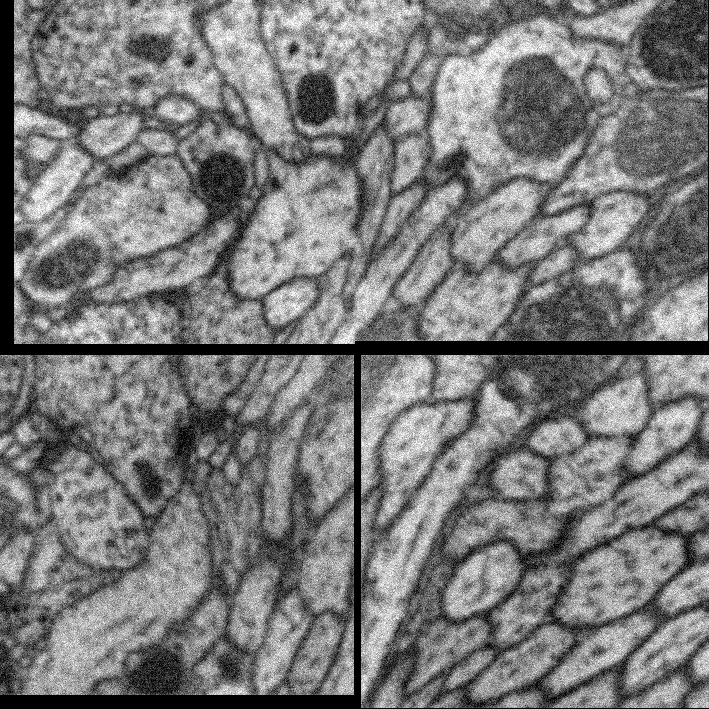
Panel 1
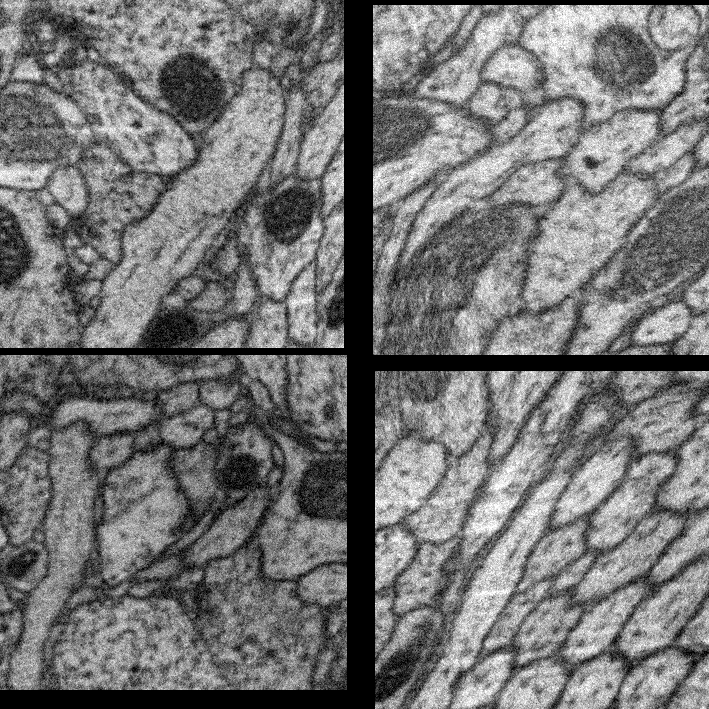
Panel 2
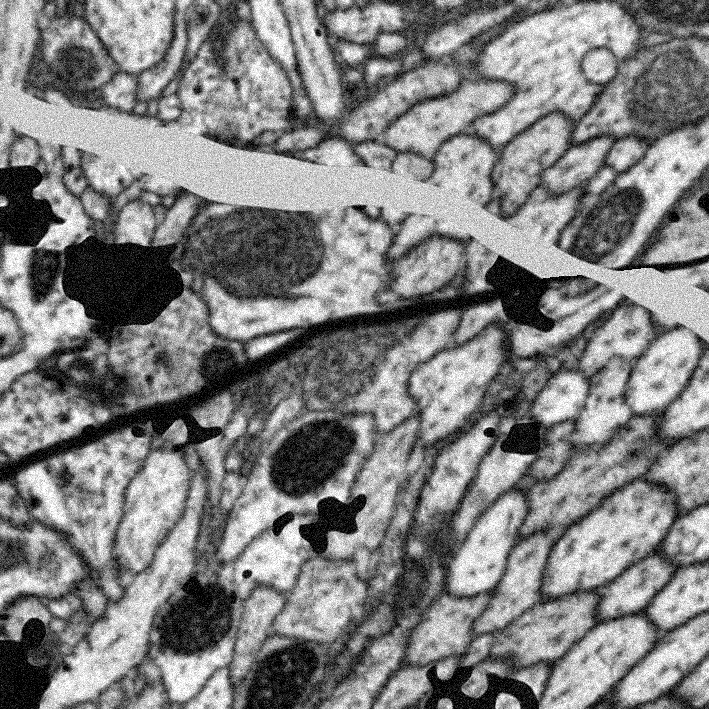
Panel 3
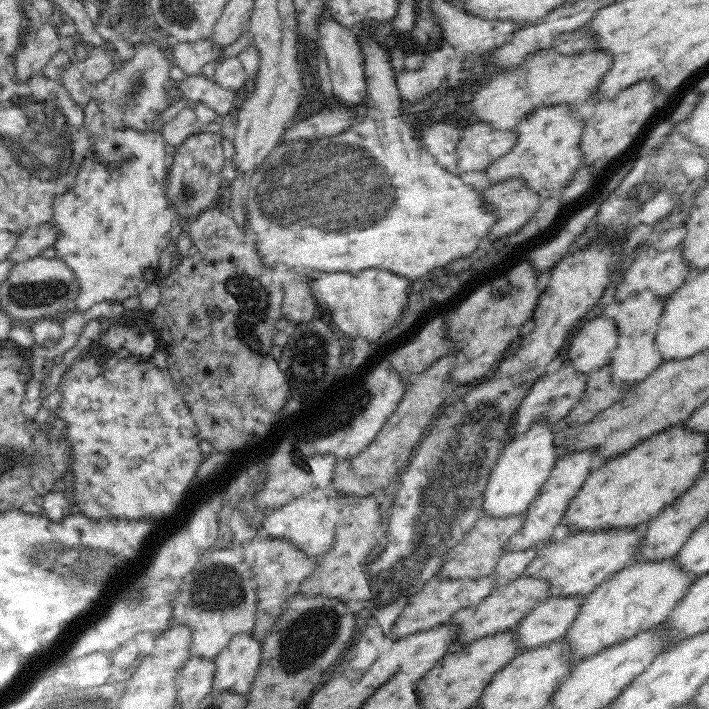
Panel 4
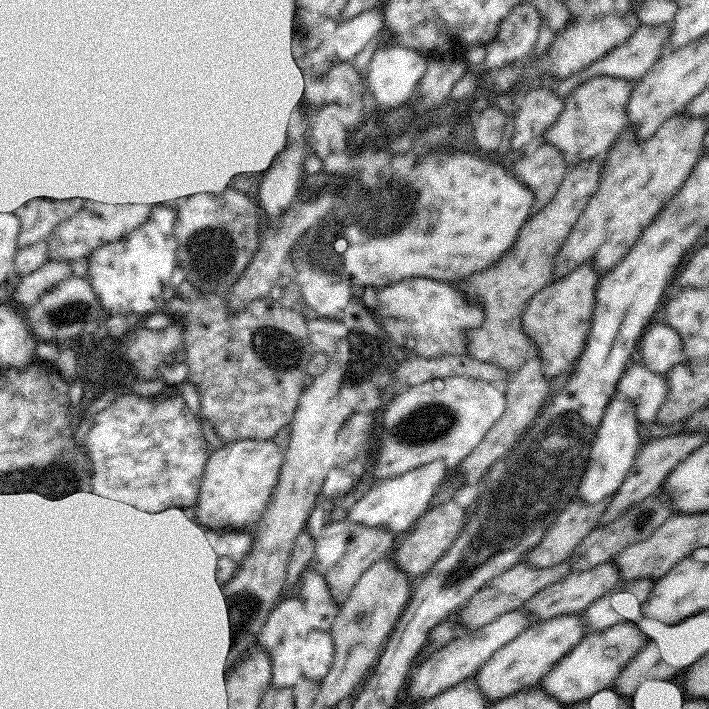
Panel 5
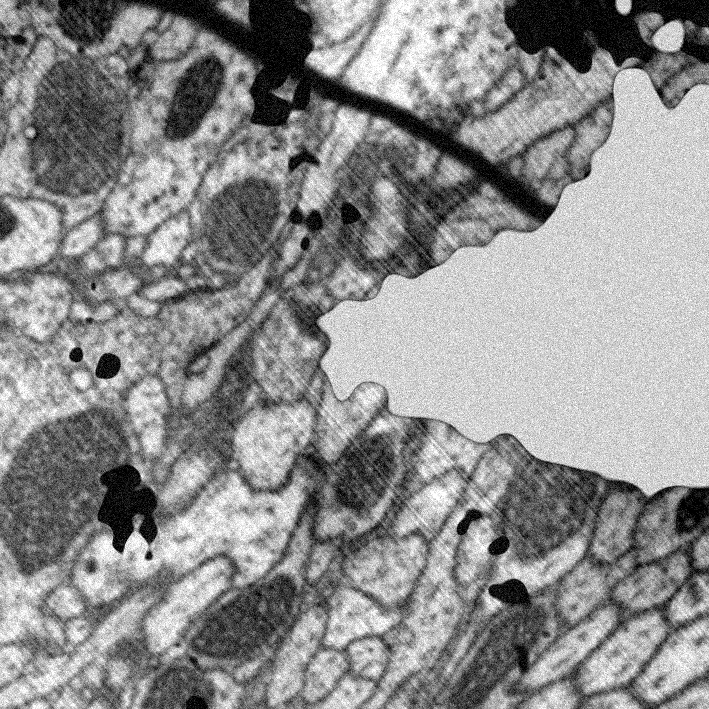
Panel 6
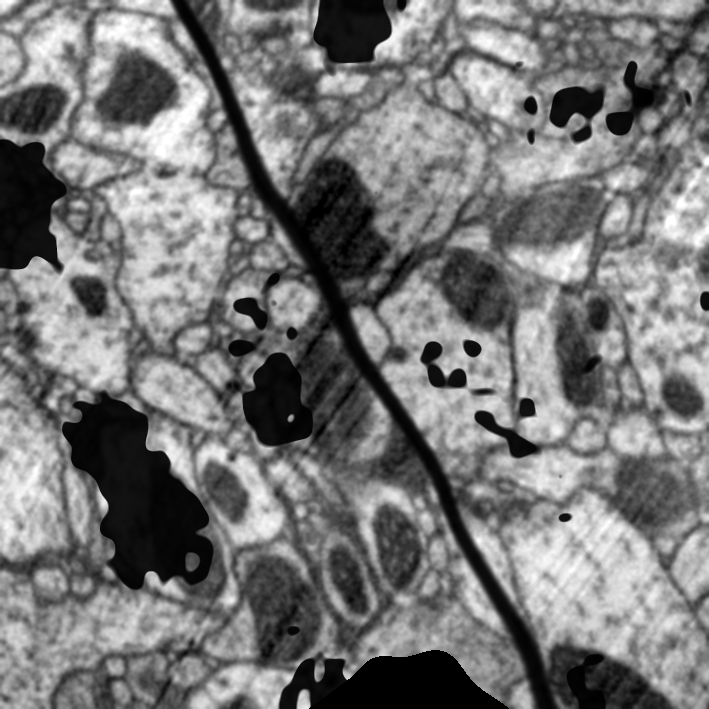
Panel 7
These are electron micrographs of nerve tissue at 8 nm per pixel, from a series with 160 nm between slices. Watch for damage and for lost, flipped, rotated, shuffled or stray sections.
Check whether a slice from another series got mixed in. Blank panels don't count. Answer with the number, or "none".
7

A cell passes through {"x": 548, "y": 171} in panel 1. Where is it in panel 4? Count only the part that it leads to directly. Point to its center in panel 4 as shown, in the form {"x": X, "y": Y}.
{"x": 666, "y": 38}

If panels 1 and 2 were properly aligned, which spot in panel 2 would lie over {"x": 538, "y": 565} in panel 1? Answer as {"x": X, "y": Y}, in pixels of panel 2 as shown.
{"x": 622, "y": 474}

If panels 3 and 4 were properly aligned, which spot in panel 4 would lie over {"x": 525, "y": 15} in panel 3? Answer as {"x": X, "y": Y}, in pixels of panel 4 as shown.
{"x": 589, "y": 4}

